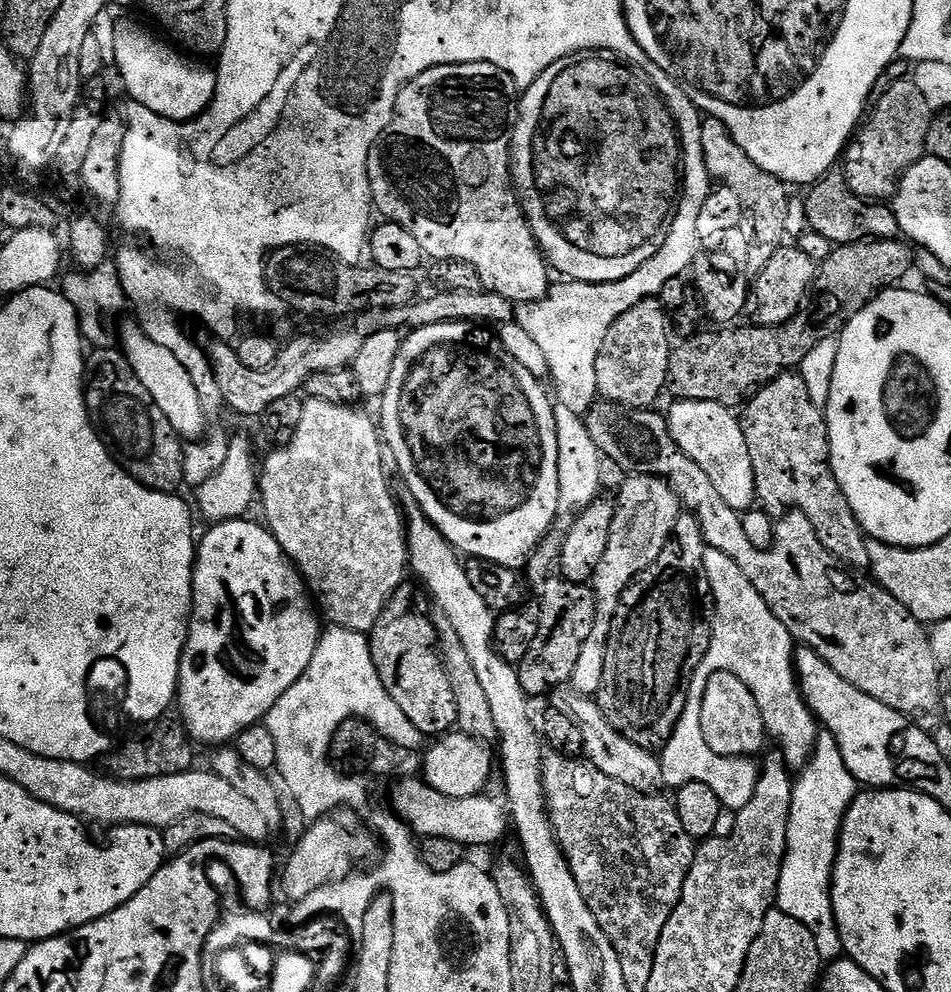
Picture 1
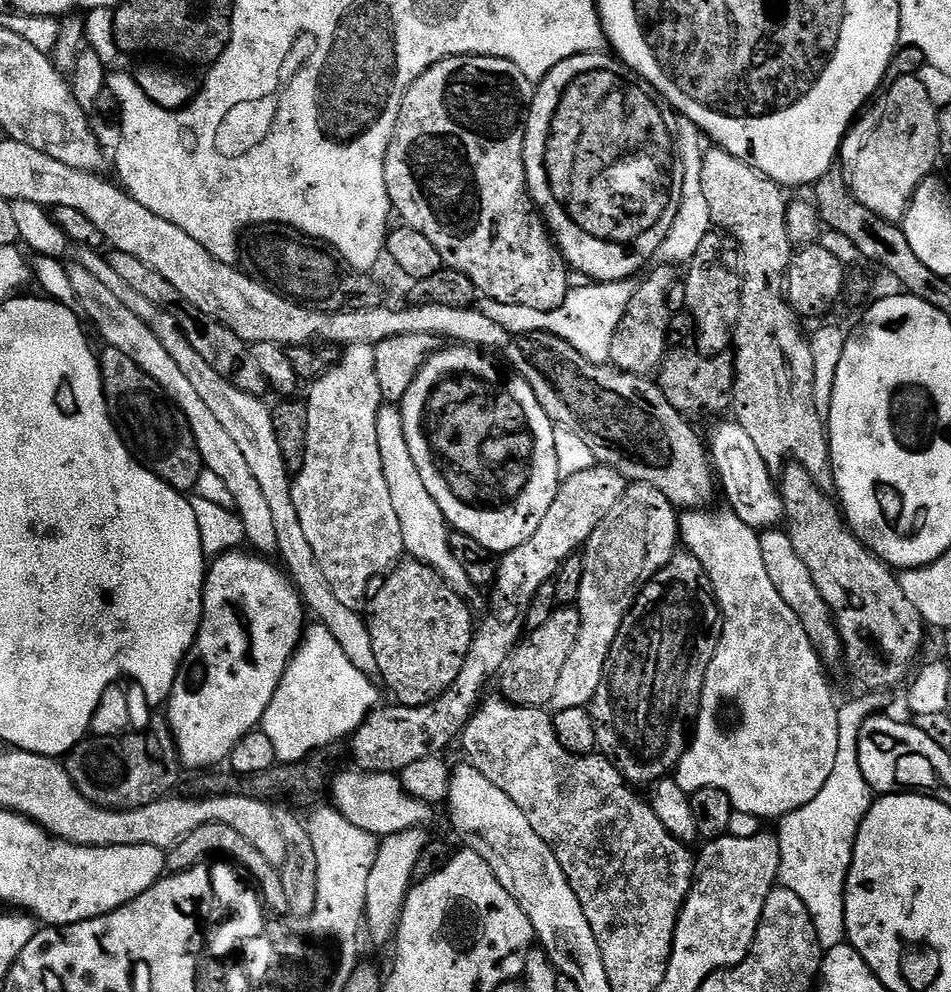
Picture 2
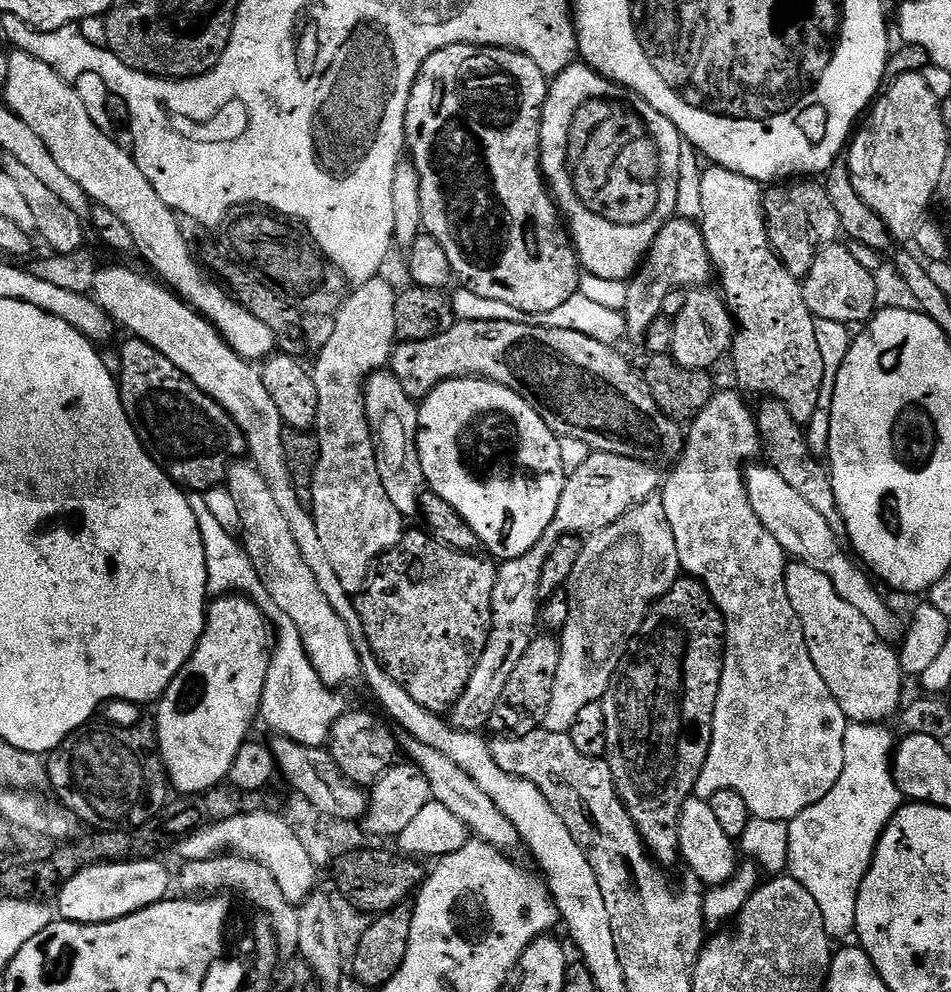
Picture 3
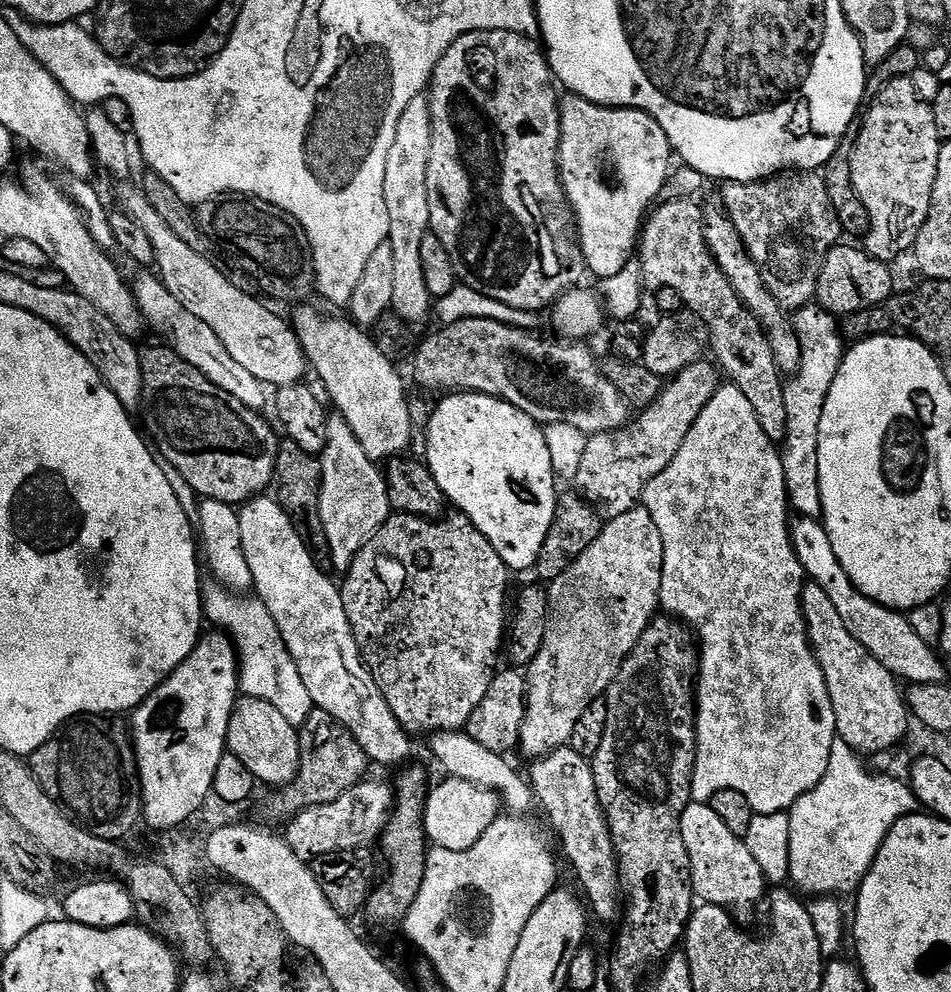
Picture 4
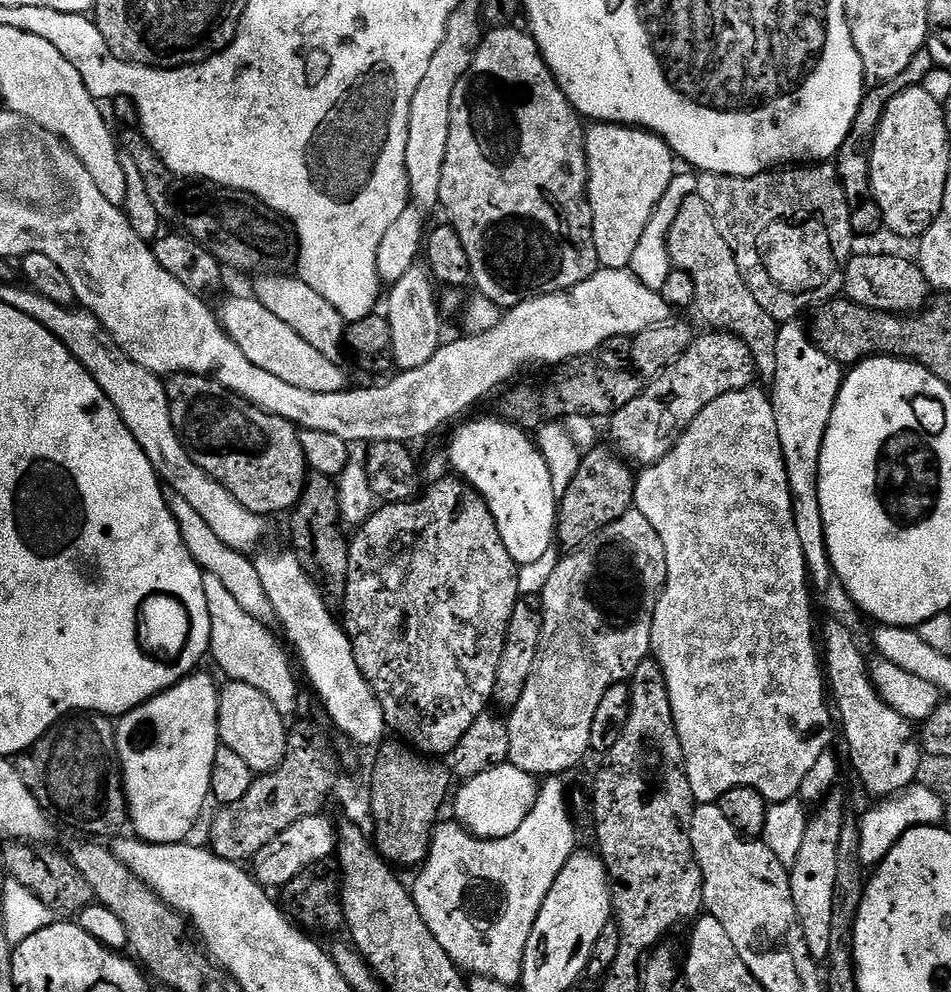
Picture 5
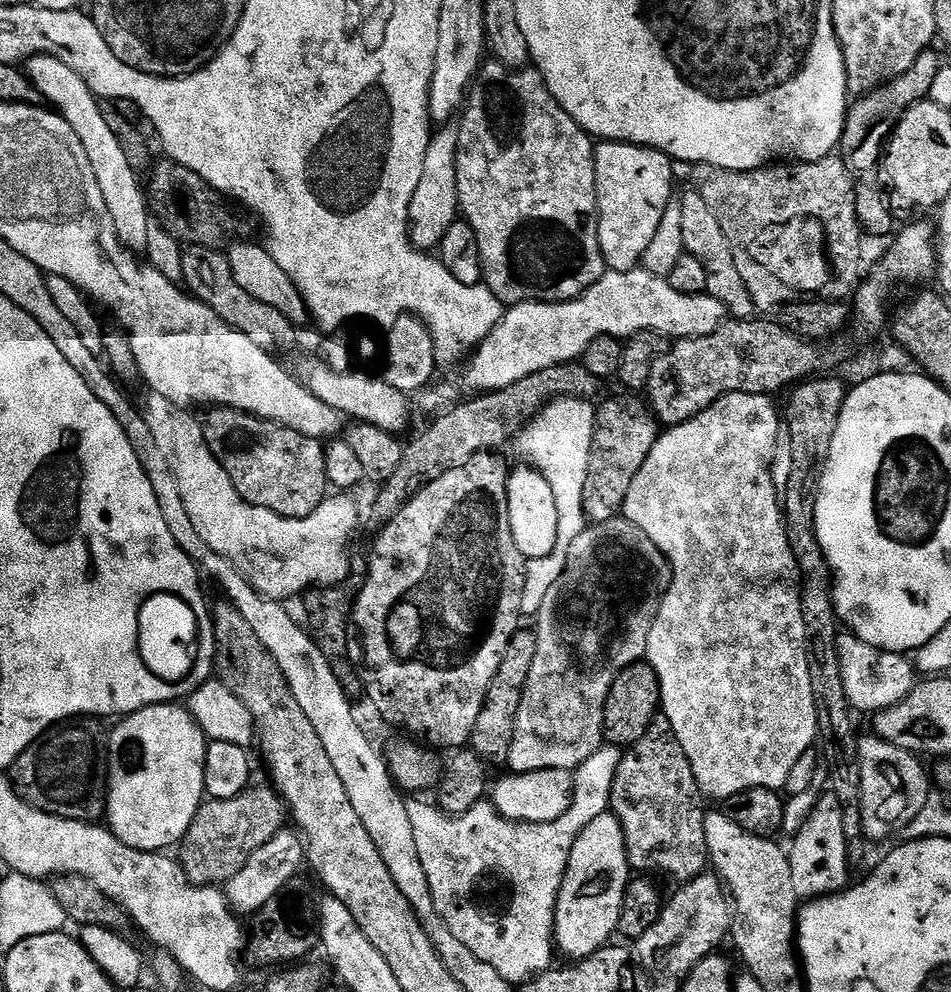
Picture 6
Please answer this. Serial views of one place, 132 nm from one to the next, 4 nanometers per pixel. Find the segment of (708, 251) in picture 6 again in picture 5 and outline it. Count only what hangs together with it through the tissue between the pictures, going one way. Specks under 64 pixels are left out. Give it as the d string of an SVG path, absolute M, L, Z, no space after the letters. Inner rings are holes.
M691 196L682 202L682 210L678 210L678 218L674 218L674 224L670 226L668 249L673 269L685 271L693 279L696 300L694 312L708 323L709 329L737 336L750 350L757 373L764 378L772 377L778 370L776 347L780 324L770 314L766 314L766 310L758 306L754 294L750 294L738 262L734 262L734 250L726 246L726 238L722 238L714 223L710 206L706 206L700 196Z

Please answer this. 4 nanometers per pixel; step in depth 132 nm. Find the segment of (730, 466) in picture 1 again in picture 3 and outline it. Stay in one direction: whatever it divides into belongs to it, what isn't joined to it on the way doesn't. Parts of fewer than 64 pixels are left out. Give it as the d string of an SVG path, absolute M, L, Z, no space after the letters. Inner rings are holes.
M749 463L743 469L746 494L750 498L750 506L754 506L754 514L758 514L758 522L762 522L762 526L766 526L766 530L770 530L774 538L778 538L778 546L782 546L793 561L814 566L814 570L822 570L822 574L826 574L826 578L834 582L834 590L838 590L838 594L842 594L842 598L846 598L846 602L850 602L850 606L859 610L862 618L866 618L866 622L874 626L874 634L878 634L878 638L893 646L899 645L904 639L905 621L900 621L888 609L883 594L875 588L877 585L870 579L869 573L847 551L844 553L840 549L837 529L826 522L826 518L822 518L822 514L818 514L818 510L814 510L814 506L810 506L806 498L802 498L800 490L794 487L791 480L786 479L784 473L774 466L768 465L767 468L760 463Z

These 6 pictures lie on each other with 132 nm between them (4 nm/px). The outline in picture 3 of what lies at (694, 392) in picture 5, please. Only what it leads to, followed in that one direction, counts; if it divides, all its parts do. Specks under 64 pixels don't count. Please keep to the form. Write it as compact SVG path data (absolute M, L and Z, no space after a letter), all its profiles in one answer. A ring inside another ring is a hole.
M592 450L578 470L567 473L562 498L558 498L558 510L554 510L554 518L550 526L546 526L546 534L542 534L542 538L538 538L536 545L526 550L522 558L505 560L497 567L488 641L466 690L451 709L452 727L479 733L488 728L494 706L498 706L498 698L502 698L502 690L506 690L510 674L514 674L514 666L518 666L522 654L526 654L526 646L530 646L530 642L538 635L542 607L538 578L542 578L542 566L546 558L550 558L550 550L554 550L554 546L558 546L558 542L567 536L579 537L580 532L600 532L618 522L618 518L622 518L622 514L626 514L635 504L657 495L662 488L660 472L661 469L655 464L644 464L634 458Z

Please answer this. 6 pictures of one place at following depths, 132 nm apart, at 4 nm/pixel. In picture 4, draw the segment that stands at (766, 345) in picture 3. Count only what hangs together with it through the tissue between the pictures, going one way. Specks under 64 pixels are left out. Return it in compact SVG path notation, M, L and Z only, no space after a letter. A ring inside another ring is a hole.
M709 211L706 216L704 233L708 238L708 248L712 251L712 257L718 262L720 269L730 278L730 282L745 306L755 314L758 322L764 327L764 332L774 350L774 358L781 373L795 374L800 369L800 360L804 357L804 351L800 348L800 338L796 332L793 317L769 290L767 279L761 268L752 260L752 255L746 250L744 239L740 237L739 230L725 213L723 216L720 212Z

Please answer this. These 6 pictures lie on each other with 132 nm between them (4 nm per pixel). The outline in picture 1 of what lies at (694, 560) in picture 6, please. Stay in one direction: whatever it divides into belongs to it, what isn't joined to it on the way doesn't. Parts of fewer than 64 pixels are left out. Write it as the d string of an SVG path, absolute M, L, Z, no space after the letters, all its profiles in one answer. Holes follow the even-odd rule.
M705 547L704 579L707 591L710 593L711 607L712 604L716 607L716 613L713 611L710 616L712 626L710 646L708 653L697 666L696 673L692 675L691 683L696 684L696 688L692 686L687 689L684 697L684 711L676 727L672 729L672 736L663 745L660 765L664 775L663 783L669 784L669 789L675 790L690 782L706 782L706 786L710 786L710 790L714 790L714 794L718 794L720 803L725 809L738 810L742 806L746 806L746 802L750 802L750 798L754 794L758 764L755 764L757 761L752 758L719 756L714 754L714 750L710 750L710 746L706 746L700 729L700 703L704 693L703 688L708 679L716 672L729 672L745 684L750 690L750 694L754 694L754 702L758 702L765 733L771 739L773 736L780 743L781 750L779 749L779 751L789 769L800 770L808 763L818 739L818 731L816 732L818 721L812 715L812 711L808 709L808 704L804 701L803 696L800 695L800 685L796 679L794 667L794 641L790 630L786 630L786 626L782 626L782 622L778 622L778 618L774 618L770 606L766 606L766 602L762 602L762 596L758 594L758 590L754 590L754 586L750 586L746 574L742 574L742 570L738 570L735 562L726 558L726 554L722 554L722 550Z

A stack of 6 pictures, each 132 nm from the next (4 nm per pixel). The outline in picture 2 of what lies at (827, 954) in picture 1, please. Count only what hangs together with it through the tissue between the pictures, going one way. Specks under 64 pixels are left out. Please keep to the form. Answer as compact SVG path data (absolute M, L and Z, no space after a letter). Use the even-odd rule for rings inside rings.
M840 708L838 714L838 758L834 770L826 778L826 786L818 790L814 802L806 802L798 810L779 821L780 879L785 888L794 890L810 910L814 930L821 949L827 950L845 943L846 910L844 887L854 854L854 842L862 826L862 818L870 810L874 793L862 774L858 762L858 738L869 713L860 708Z

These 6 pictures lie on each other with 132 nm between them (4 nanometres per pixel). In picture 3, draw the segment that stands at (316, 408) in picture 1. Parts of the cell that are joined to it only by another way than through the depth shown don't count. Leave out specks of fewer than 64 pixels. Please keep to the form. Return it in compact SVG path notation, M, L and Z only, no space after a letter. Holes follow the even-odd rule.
M384 278L353 287L331 321L332 333L329 334L324 349L317 354L316 365L311 365L310 368L314 387L318 390L318 418L314 435L320 441L320 457L315 470L310 473L310 511L318 530L318 539L321 540L326 555L330 557L330 566L334 566L338 582L342 582L344 591L349 594L359 593L369 583L368 567L371 564L373 567L384 553L389 552L404 537L406 531L406 517L395 508L394 502L390 502L386 486L382 486L376 461L376 446L372 442L372 431L364 405L364 386L369 376L389 367L392 349L398 343L394 326L394 302L397 295L397 289L392 289Z

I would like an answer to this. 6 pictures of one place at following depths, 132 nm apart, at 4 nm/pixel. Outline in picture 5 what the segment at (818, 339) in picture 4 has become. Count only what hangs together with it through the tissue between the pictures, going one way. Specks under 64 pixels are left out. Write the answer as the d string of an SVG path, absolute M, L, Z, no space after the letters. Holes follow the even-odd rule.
M799 319L786 320L778 330L778 370L770 377L770 399L774 410L774 422L778 422L778 438L782 442L782 454L786 462L786 474L792 491L794 526L802 542L802 554L806 558L810 588L817 597L828 596L834 585L832 560L828 557L828 543L824 533L822 506L818 498L820 455L826 430L830 426L830 414L836 405L845 373L841 365L831 360L808 335L808 329Z

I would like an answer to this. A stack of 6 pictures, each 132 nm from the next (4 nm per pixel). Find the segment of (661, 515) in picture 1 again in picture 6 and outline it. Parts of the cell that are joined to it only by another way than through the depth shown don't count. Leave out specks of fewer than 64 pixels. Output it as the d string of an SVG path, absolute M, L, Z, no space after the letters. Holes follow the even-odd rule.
M623 518L607 520L585 528L584 532L578 534L578 538L574 538L574 542L566 549L566 556L568 556L568 565L563 565L558 582L554 582L554 586L550 586L550 590L542 602L542 610L535 621L537 624L534 625L536 634L534 666L530 666L530 678L524 687L522 706L518 706L516 725L514 726L514 742L510 746L510 758L507 762L507 767L513 773L554 770L555 768L575 770L586 762L586 758L590 758L590 754L594 754L600 749L601 744L605 743L604 707L612 684L618 678L618 674L622 674L622 670L626 670L626 666L645 659L648 650L648 635L652 624L656 621L660 601L664 599L664 593L672 585L672 568L668 564L668 559L662 554L662 550L658 550L658 546L654 546L654 542L650 542L648 535L642 530L638 530L638 526L634 526L629 520Z

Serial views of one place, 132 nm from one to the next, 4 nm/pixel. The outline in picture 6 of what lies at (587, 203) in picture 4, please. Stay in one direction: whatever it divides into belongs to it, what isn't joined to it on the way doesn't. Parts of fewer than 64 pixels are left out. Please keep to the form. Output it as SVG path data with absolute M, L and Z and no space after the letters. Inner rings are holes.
M600 142L596 144L596 193L598 194L598 210L600 221L598 222L598 242L602 246L602 258L605 265L613 272L634 272L641 267L647 247L654 239L658 226L662 222L662 214L666 214L666 206L674 198L672 192L672 167L673 161L665 152L657 152L655 148L643 148L641 144L621 144L619 142Z

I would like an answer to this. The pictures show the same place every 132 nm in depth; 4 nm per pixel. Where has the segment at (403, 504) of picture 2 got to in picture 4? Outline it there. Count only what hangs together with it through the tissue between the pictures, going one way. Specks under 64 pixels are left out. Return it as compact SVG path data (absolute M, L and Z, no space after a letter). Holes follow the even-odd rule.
M300 306L290 316L290 323L300 344L304 347L304 355L308 357L311 371L316 371L318 379L324 383L328 391L327 399L336 403L335 408L354 430L354 434L362 442L362 450L370 459L387 462L405 455L404 452L412 444L412 408L408 405L408 392L404 389L404 380L400 377L397 365L382 350L378 350L375 339L359 324L351 319L339 320L336 316L323 316L312 306Z

